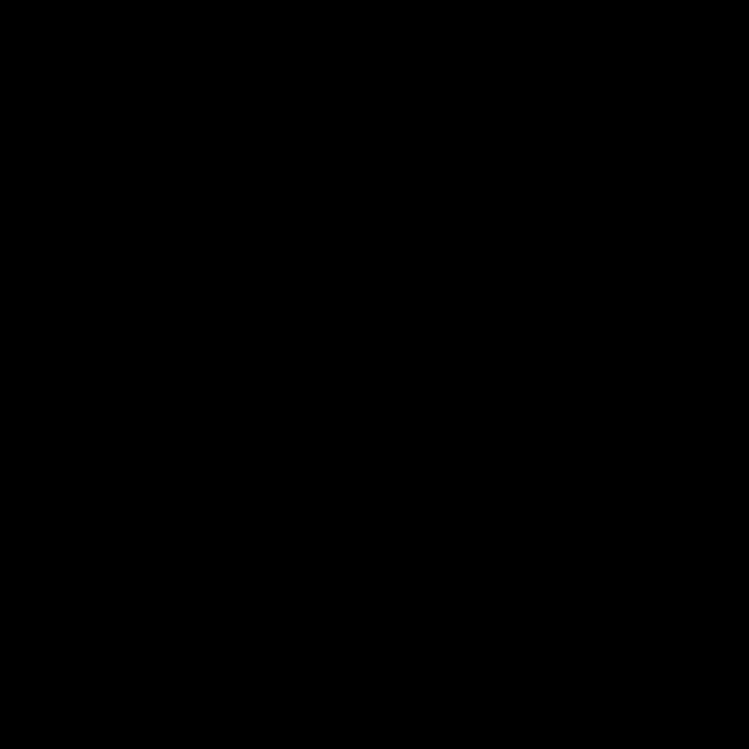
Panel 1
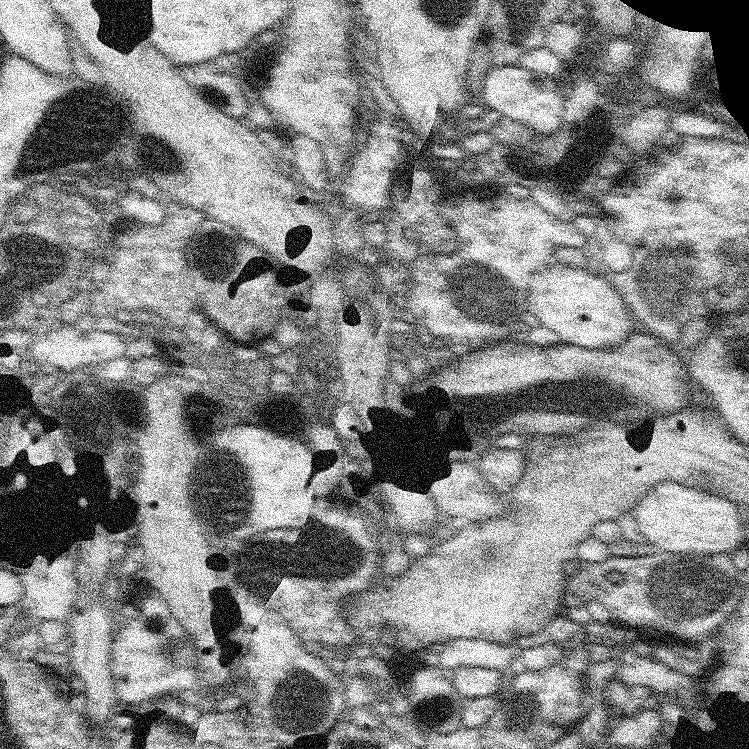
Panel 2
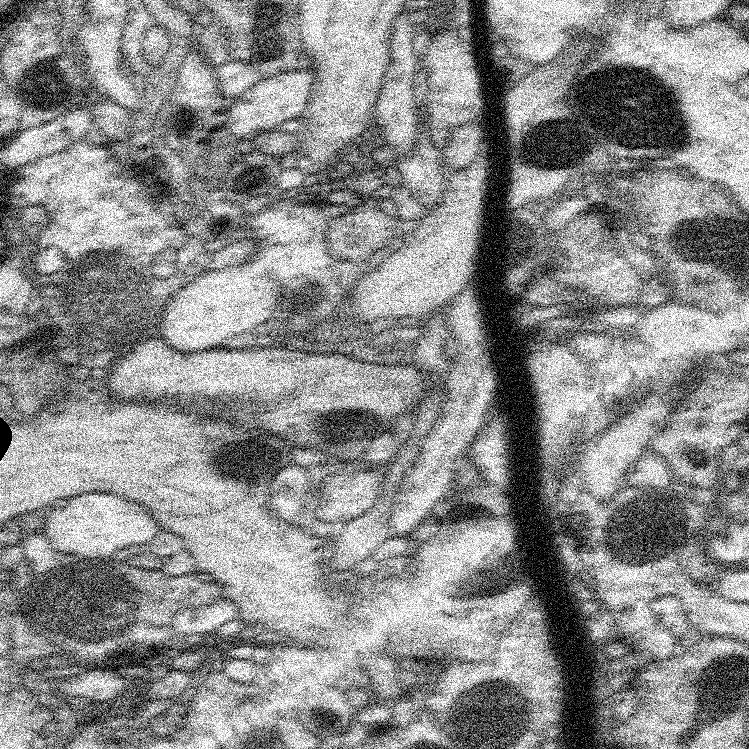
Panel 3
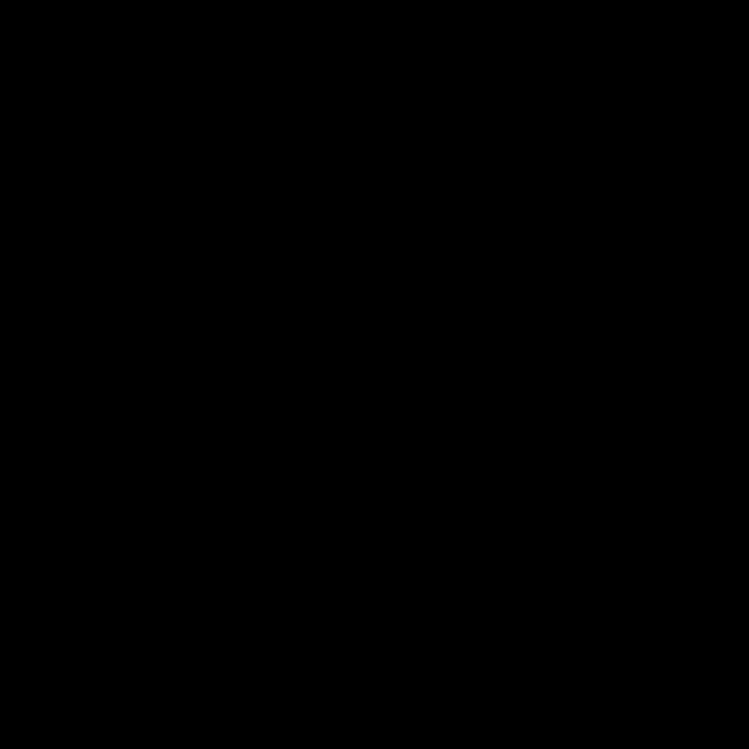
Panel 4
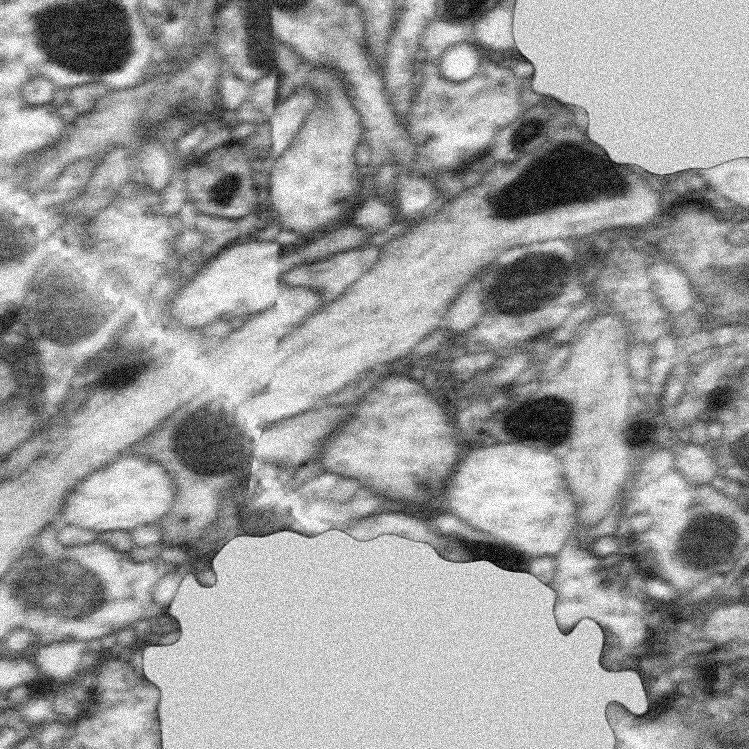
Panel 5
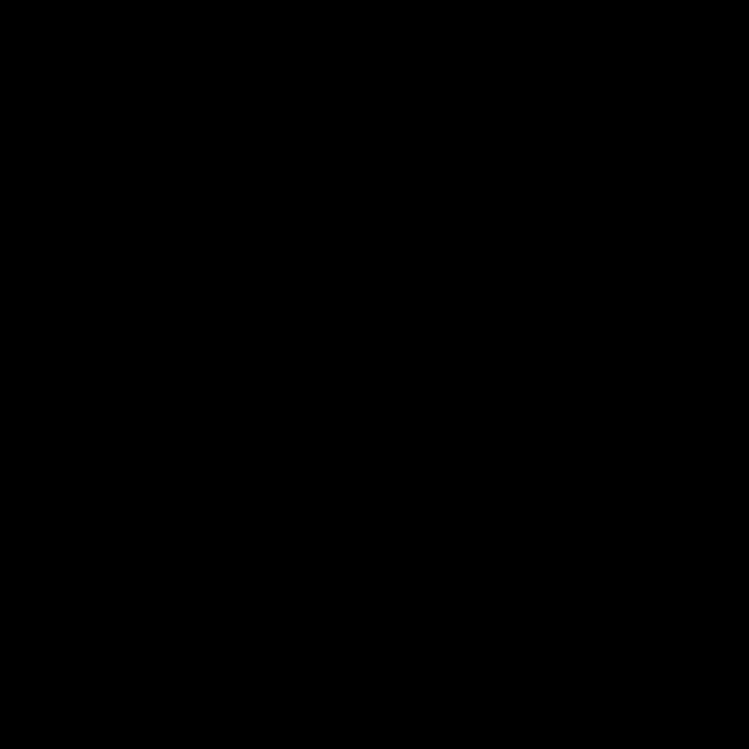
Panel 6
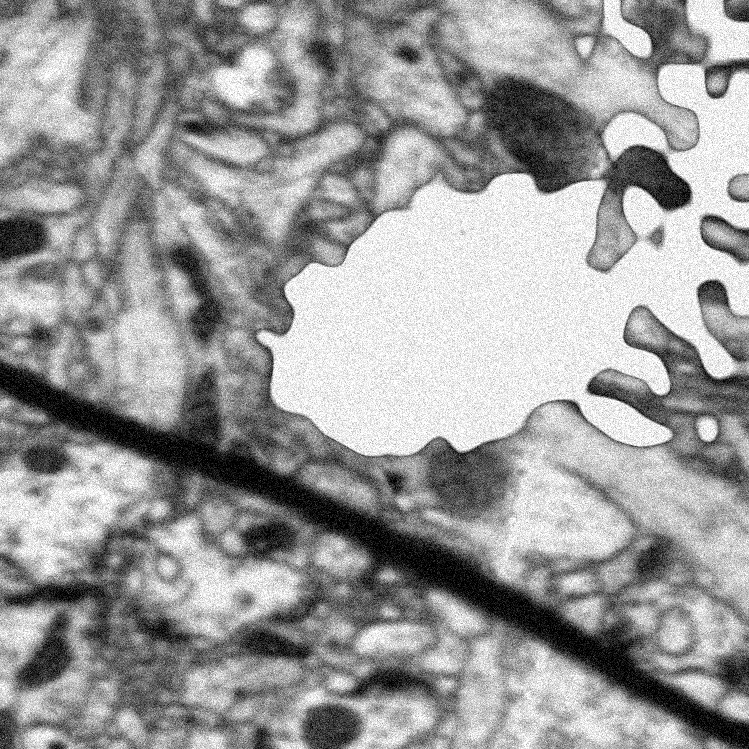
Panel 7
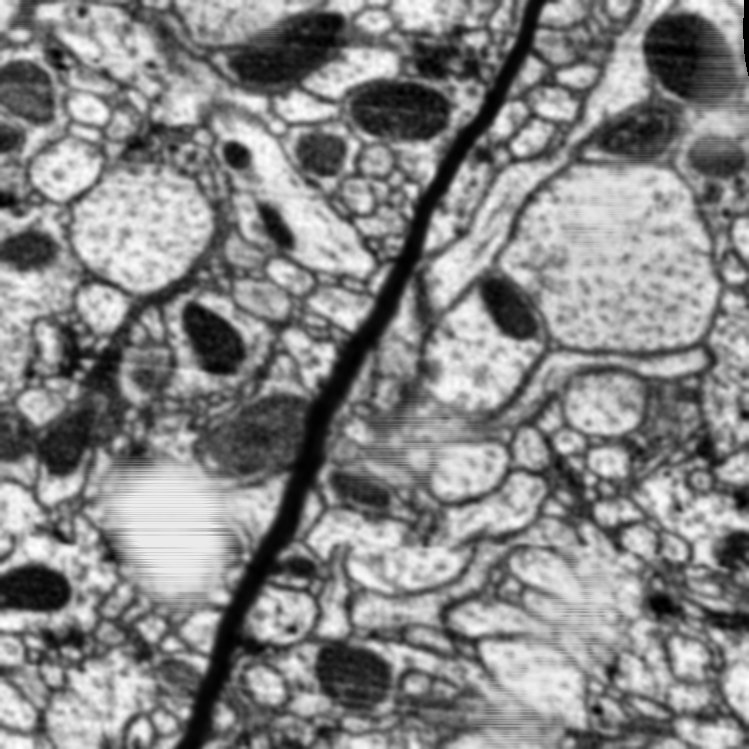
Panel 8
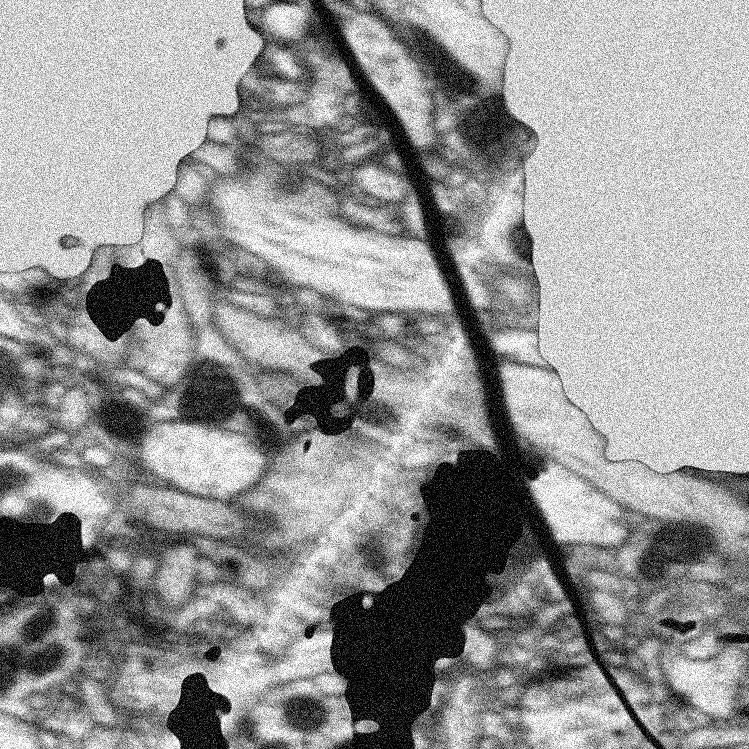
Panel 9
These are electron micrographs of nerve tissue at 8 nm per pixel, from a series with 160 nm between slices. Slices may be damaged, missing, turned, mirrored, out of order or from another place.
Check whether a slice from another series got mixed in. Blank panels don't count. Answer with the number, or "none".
8

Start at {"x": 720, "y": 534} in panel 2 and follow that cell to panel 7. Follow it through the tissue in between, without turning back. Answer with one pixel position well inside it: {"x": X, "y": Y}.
{"x": 549, "y": 513}

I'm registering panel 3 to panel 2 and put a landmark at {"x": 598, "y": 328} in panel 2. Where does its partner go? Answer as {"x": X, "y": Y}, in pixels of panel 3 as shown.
{"x": 177, "y": 337}

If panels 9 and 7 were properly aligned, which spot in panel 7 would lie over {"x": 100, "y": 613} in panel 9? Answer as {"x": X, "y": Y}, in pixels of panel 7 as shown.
{"x": 122, "y": 602}

